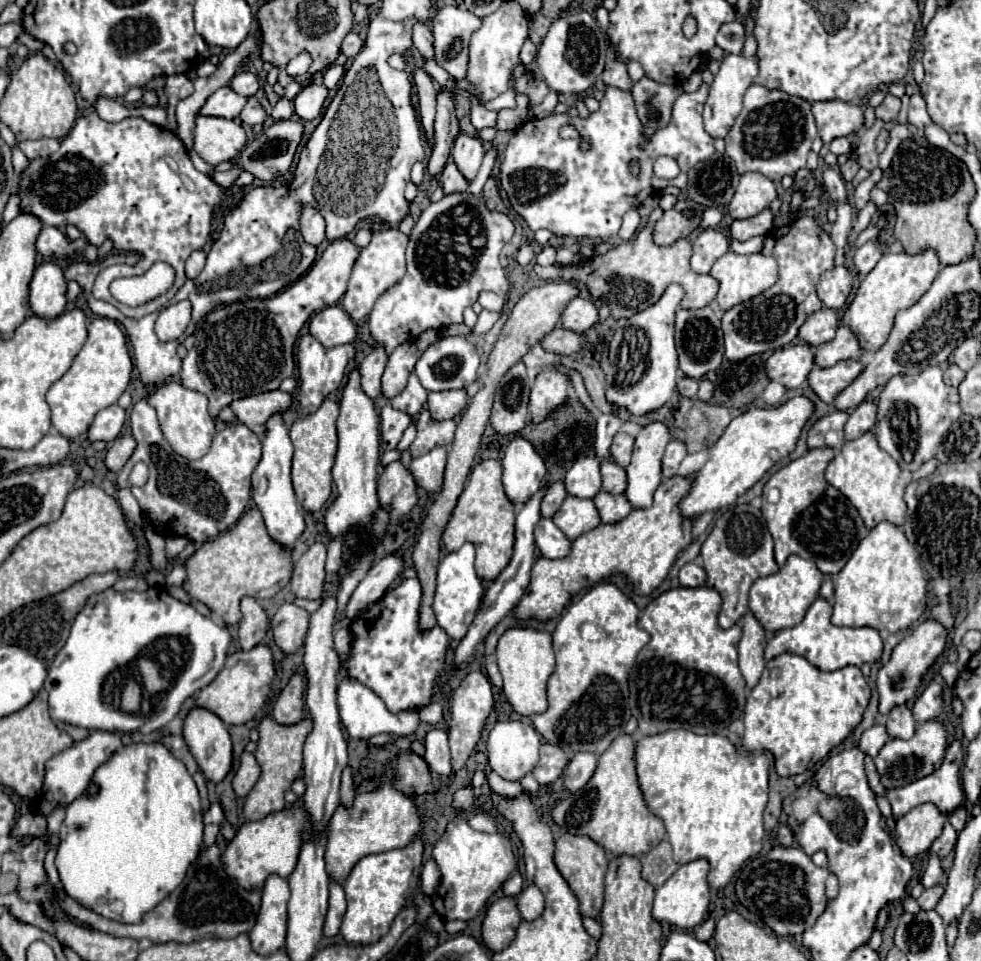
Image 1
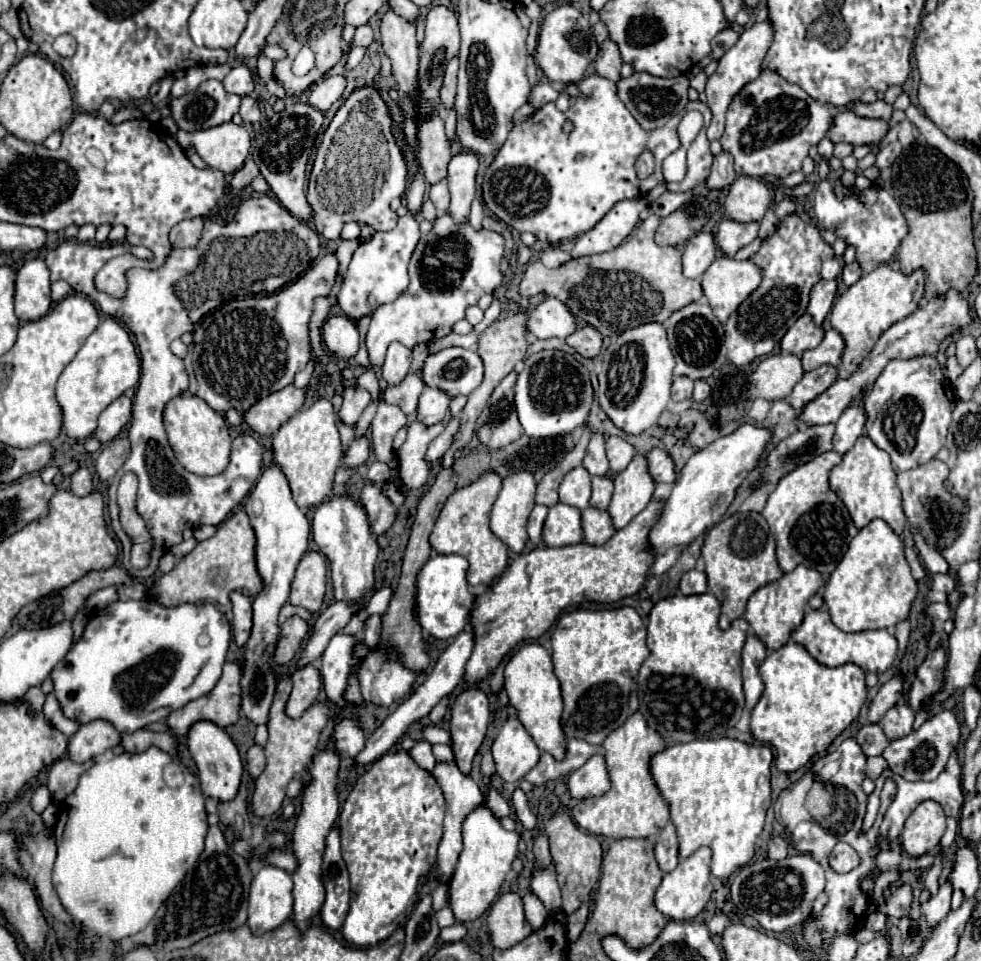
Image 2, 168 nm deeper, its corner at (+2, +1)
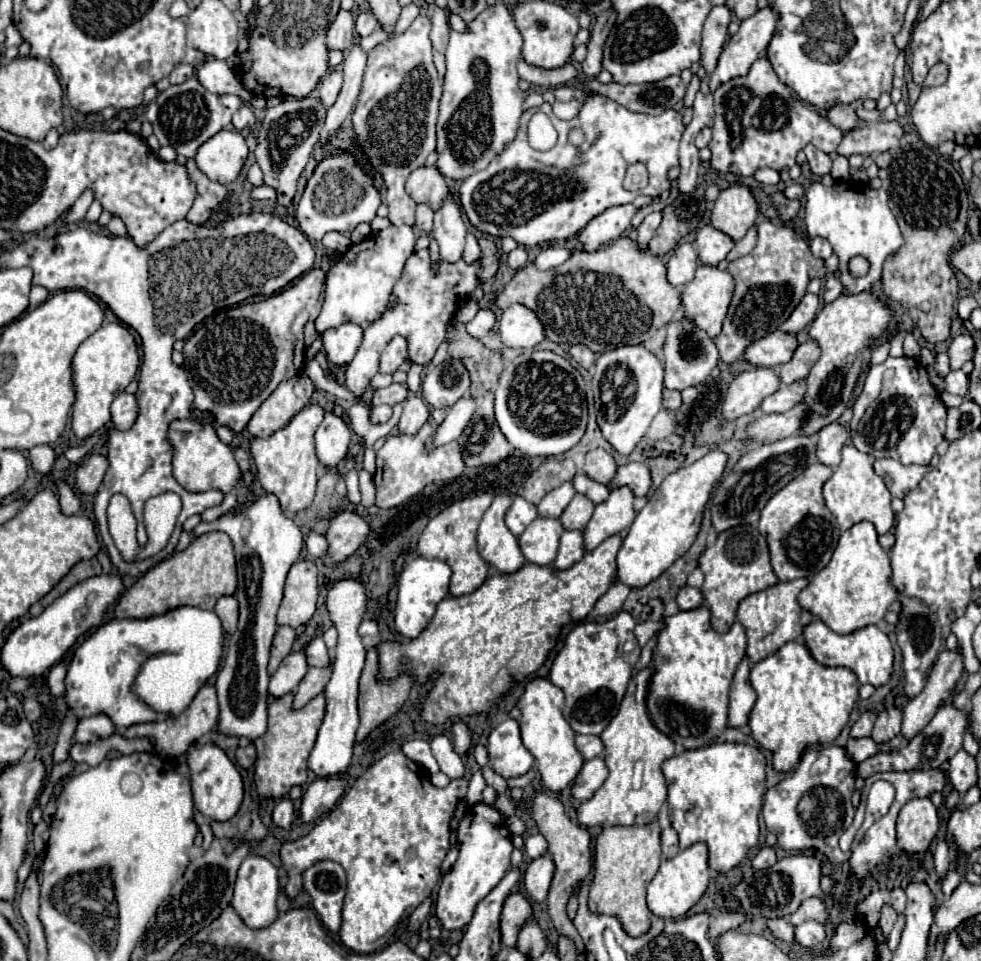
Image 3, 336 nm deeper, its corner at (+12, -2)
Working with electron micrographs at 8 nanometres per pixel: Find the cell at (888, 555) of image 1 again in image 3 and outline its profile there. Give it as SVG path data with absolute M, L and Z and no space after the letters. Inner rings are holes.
M858 522L840 536L830 564L810 580L810 584L800 592L798 602L836 634L850 634L884 620L894 594L890 556L880 546L874 524Z

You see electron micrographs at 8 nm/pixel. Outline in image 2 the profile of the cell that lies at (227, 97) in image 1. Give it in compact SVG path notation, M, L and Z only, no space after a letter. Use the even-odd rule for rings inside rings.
M204 81L196 91L182 97L168 97L170 117L180 131L202 131L232 121L240 109L240 97L224 91L220 81Z

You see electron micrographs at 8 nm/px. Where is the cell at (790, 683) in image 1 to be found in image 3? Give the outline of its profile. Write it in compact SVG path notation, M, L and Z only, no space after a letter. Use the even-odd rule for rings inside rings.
M800 640L784 644L780 650L754 664L750 682L758 698L750 712L748 726L752 738L774 754L776 772L794 770L808 746L830 744L842 732L858 700L860 686L852 670L818 664Z

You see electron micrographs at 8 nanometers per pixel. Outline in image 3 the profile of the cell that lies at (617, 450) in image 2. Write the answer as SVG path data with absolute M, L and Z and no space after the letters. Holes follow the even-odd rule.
M596 448L586 454L586 462L582 466L582 472L586 472L590 478L608 486L614 478L616 468L618 466L616 466L616 460L612 458L612 454L608 454L604 448Z

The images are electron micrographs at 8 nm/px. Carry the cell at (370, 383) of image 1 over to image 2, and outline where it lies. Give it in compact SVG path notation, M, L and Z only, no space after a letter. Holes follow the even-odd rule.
M354 385L348 387L342 395L344 403L342 403L342 409L338 411L338 419L348 425L348 427L354 427L362 415L362 411L366 409L366 405L370 403L370 393L366 389L356 389Z

